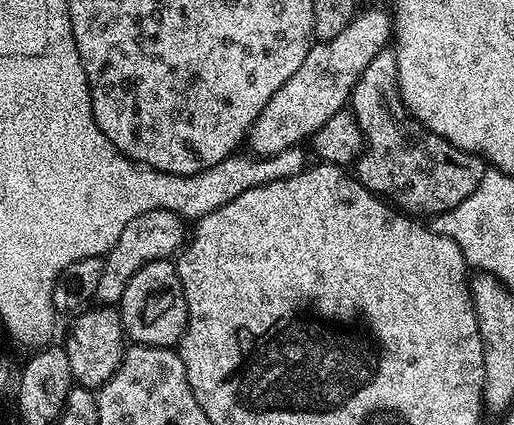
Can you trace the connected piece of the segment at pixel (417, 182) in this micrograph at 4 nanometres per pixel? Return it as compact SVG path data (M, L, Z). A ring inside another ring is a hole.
M395 50L379 51L370 61L370 65L362 69L358 81L352 87L350 110L364 134L364 149L354 164L356 178L372 194L379 195L381 199L395 205L409 216L435 217L444 211L454 209L459 203L466 201L466 197L474 193L478 181L482 181L486 164L479 155L458 149L438 133L426 129L408 112L408 106L400 96Z

